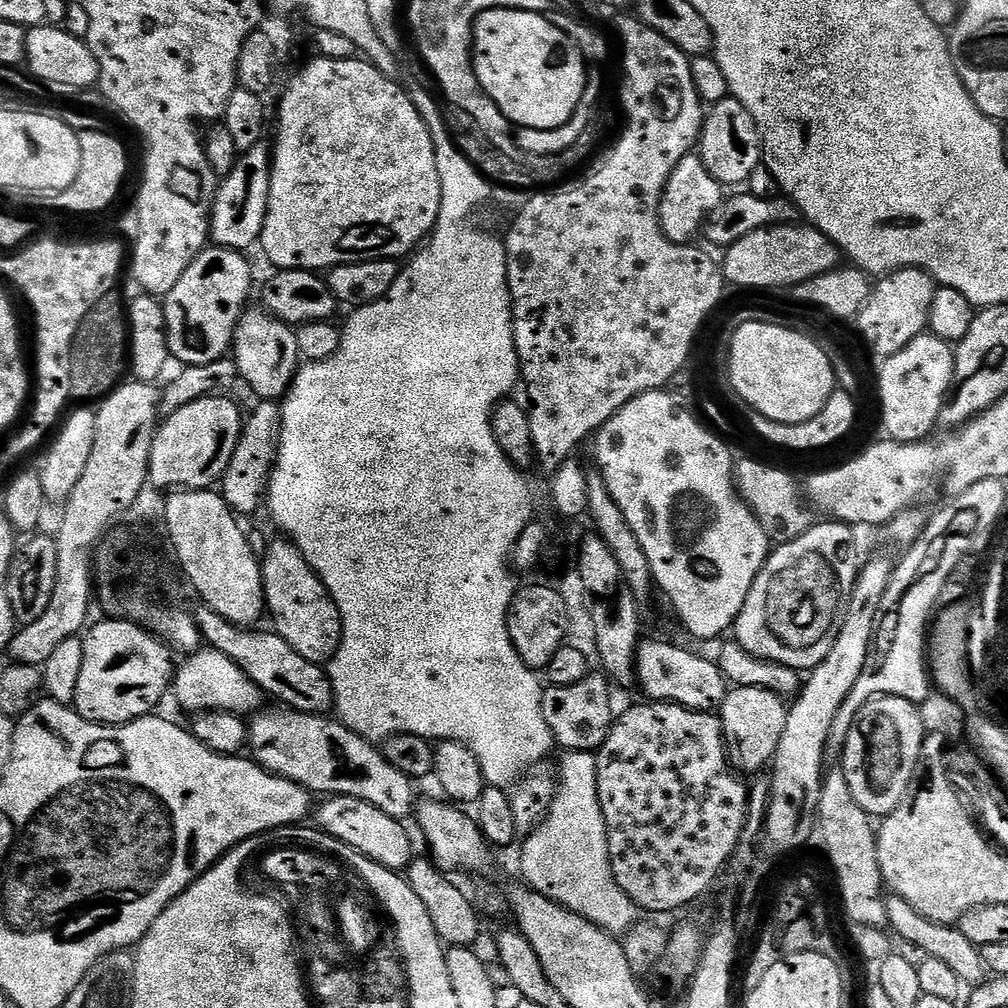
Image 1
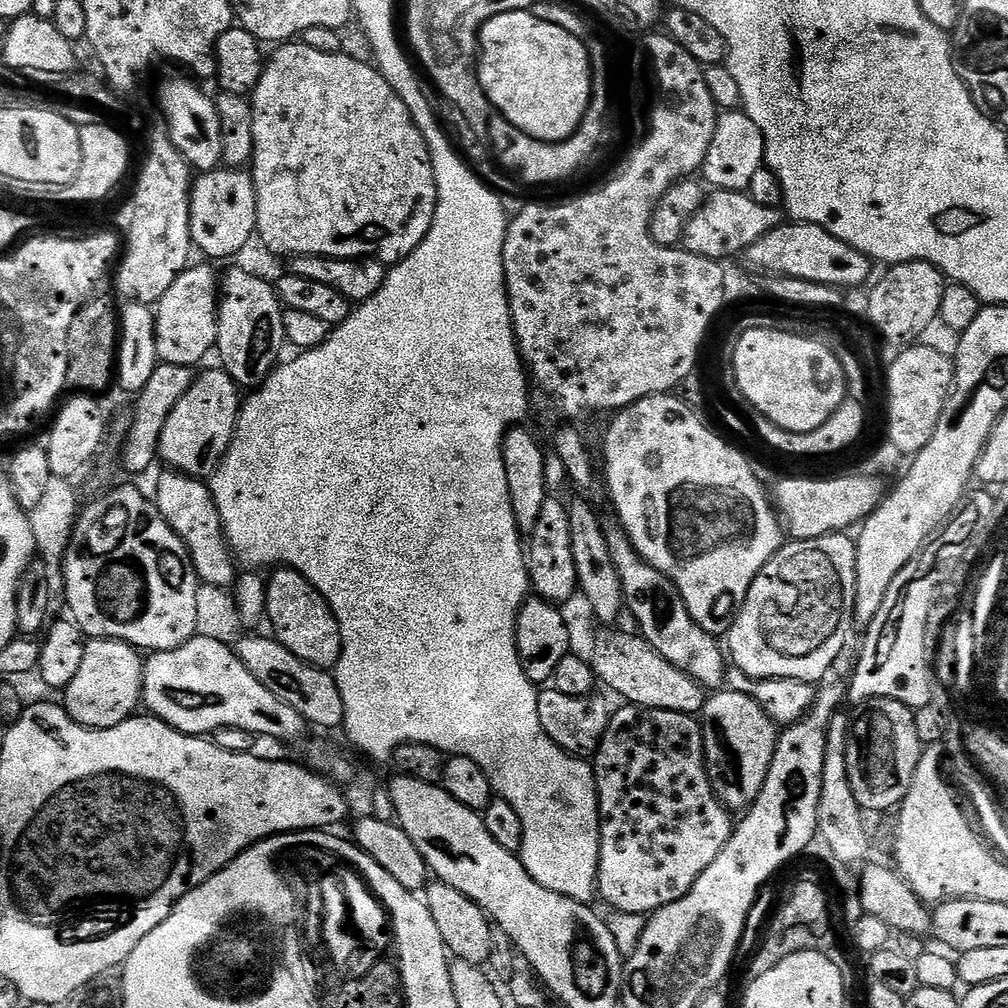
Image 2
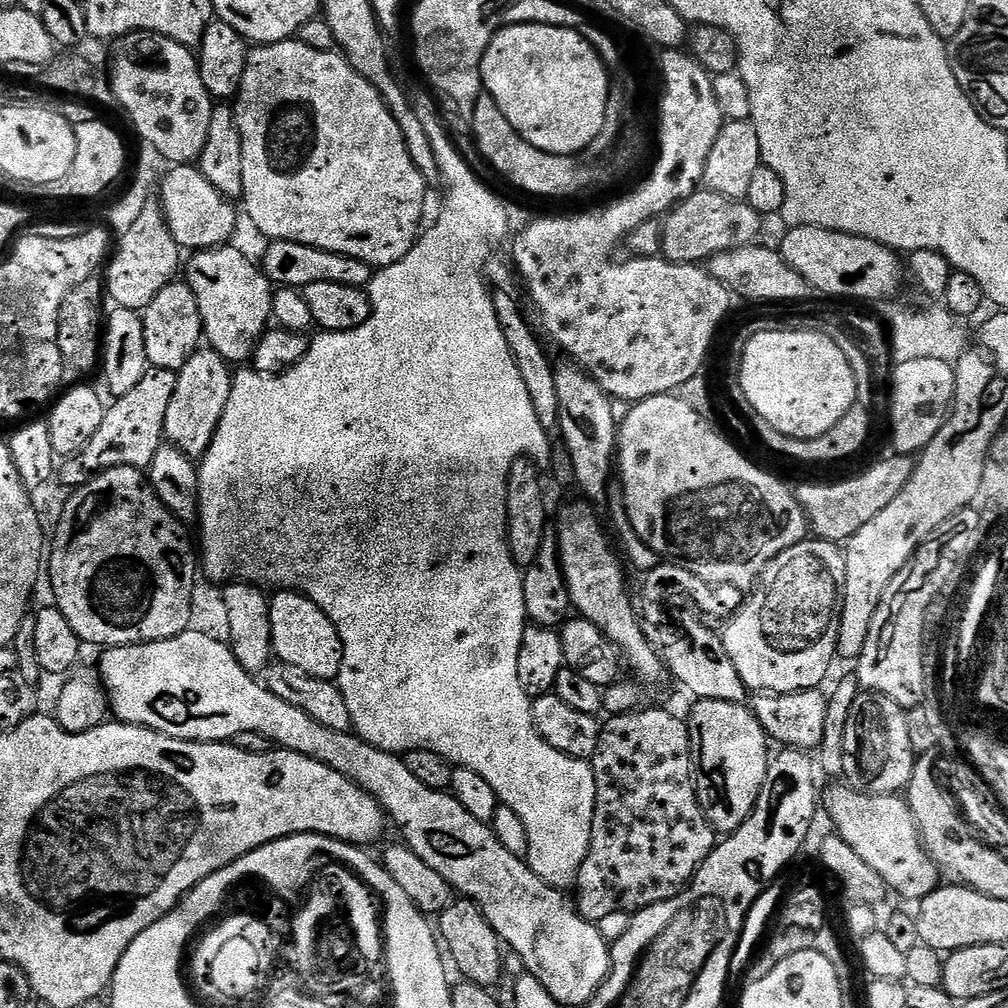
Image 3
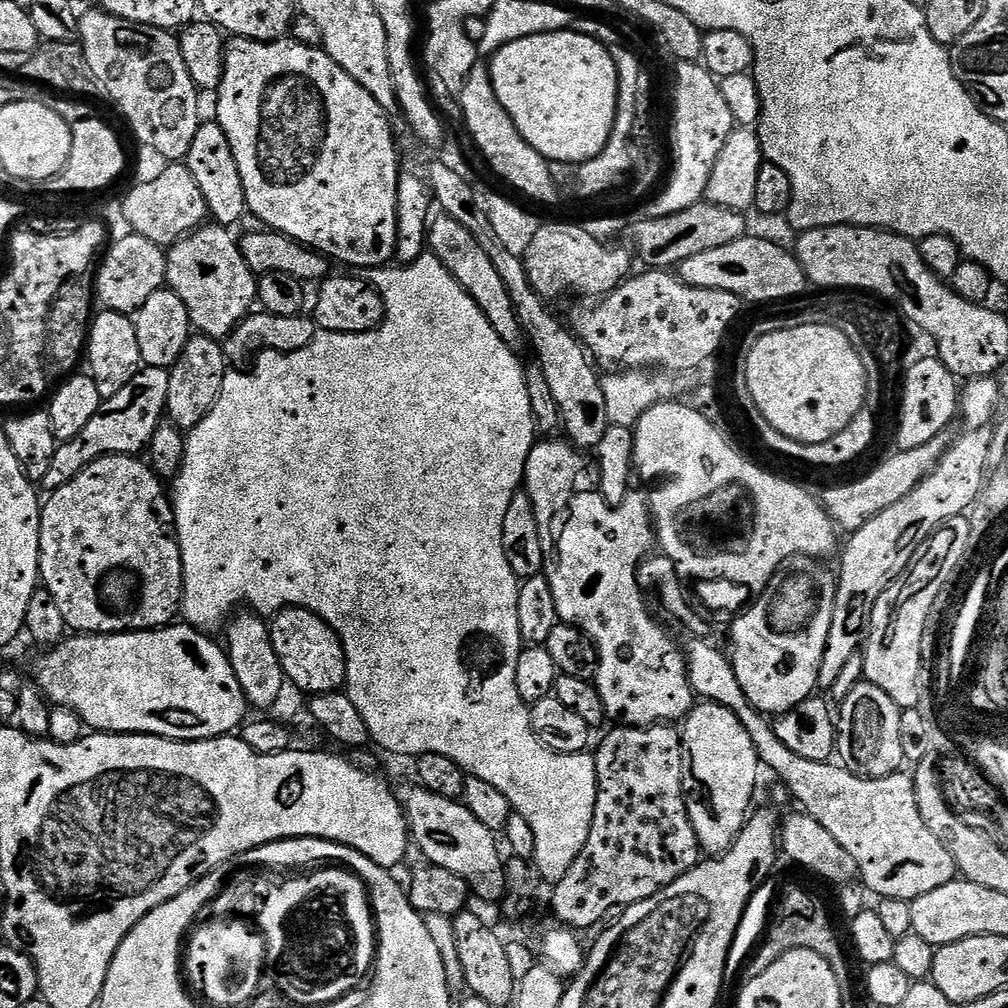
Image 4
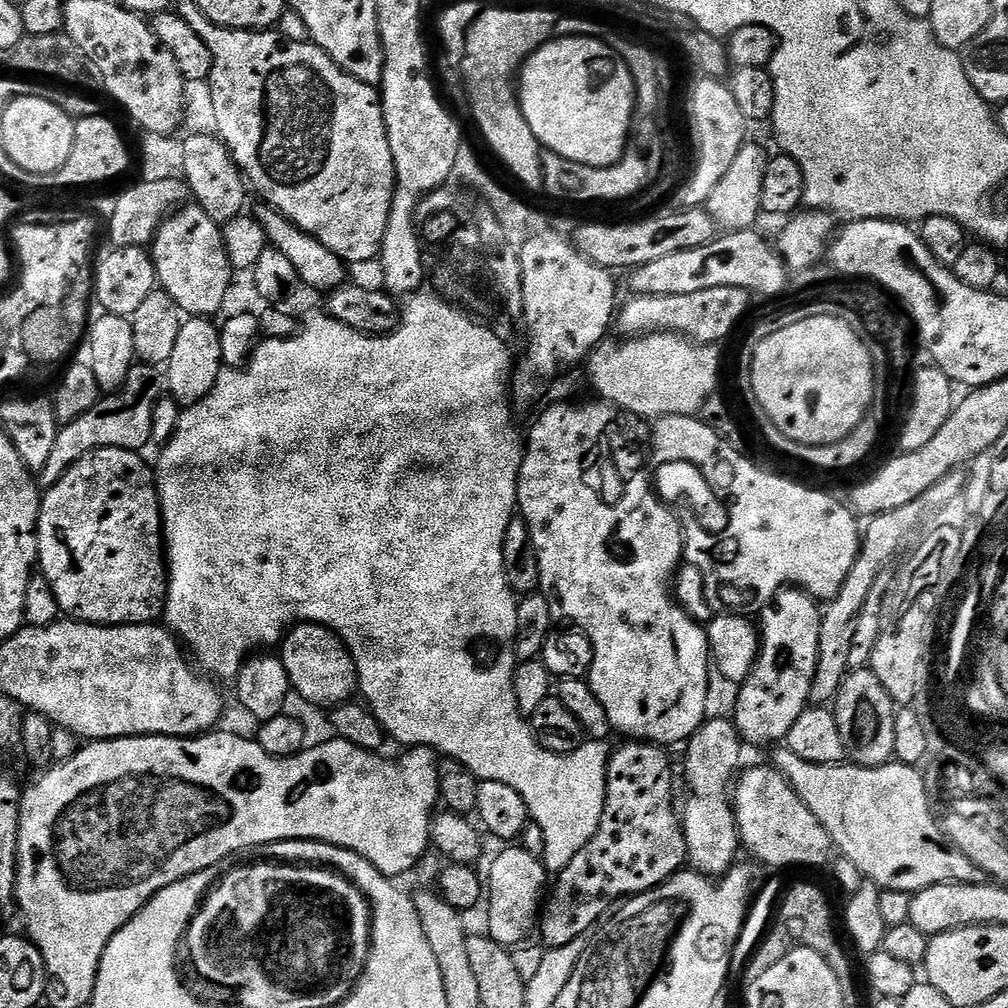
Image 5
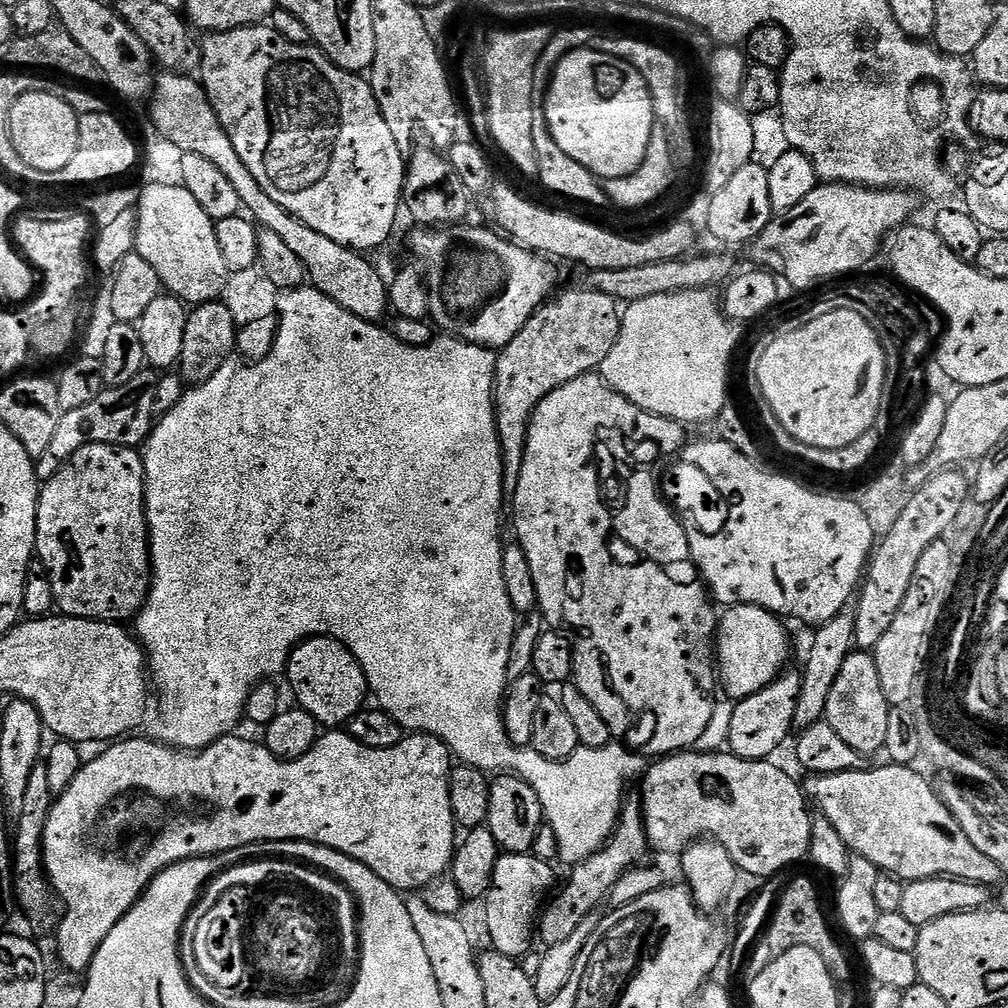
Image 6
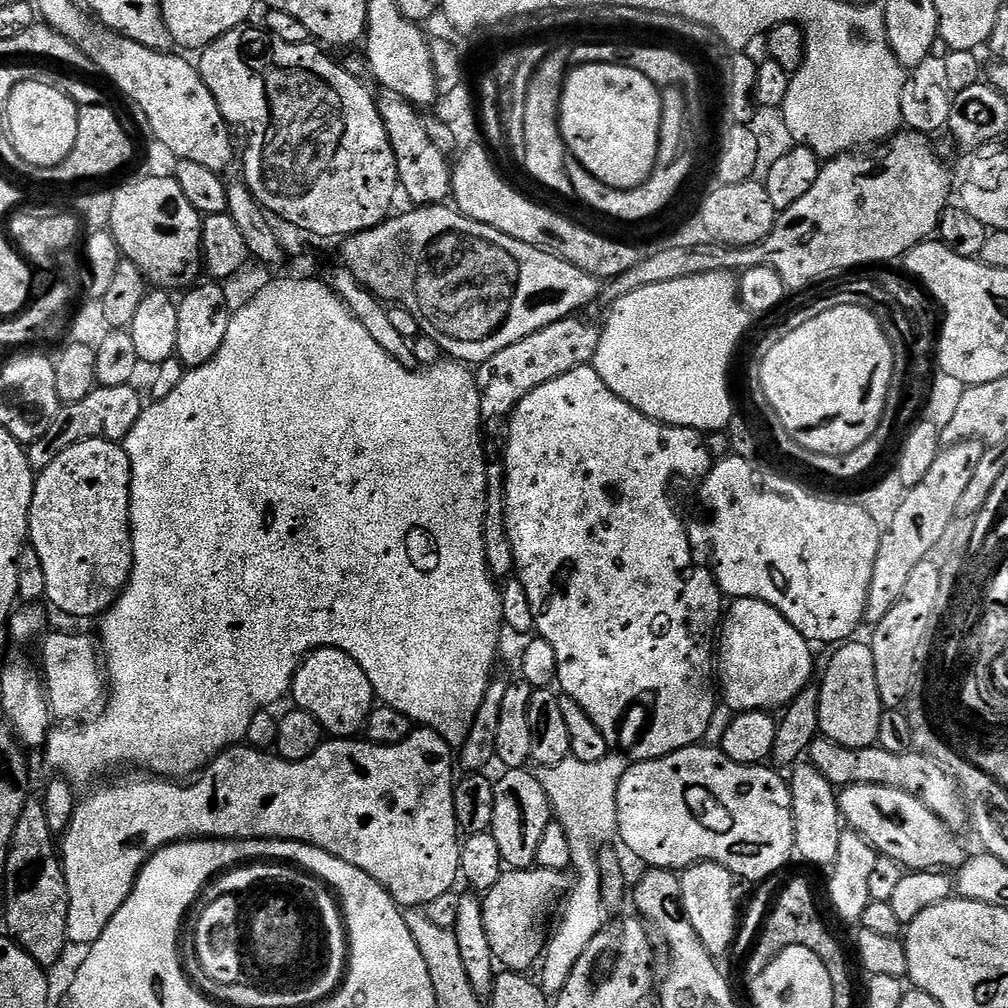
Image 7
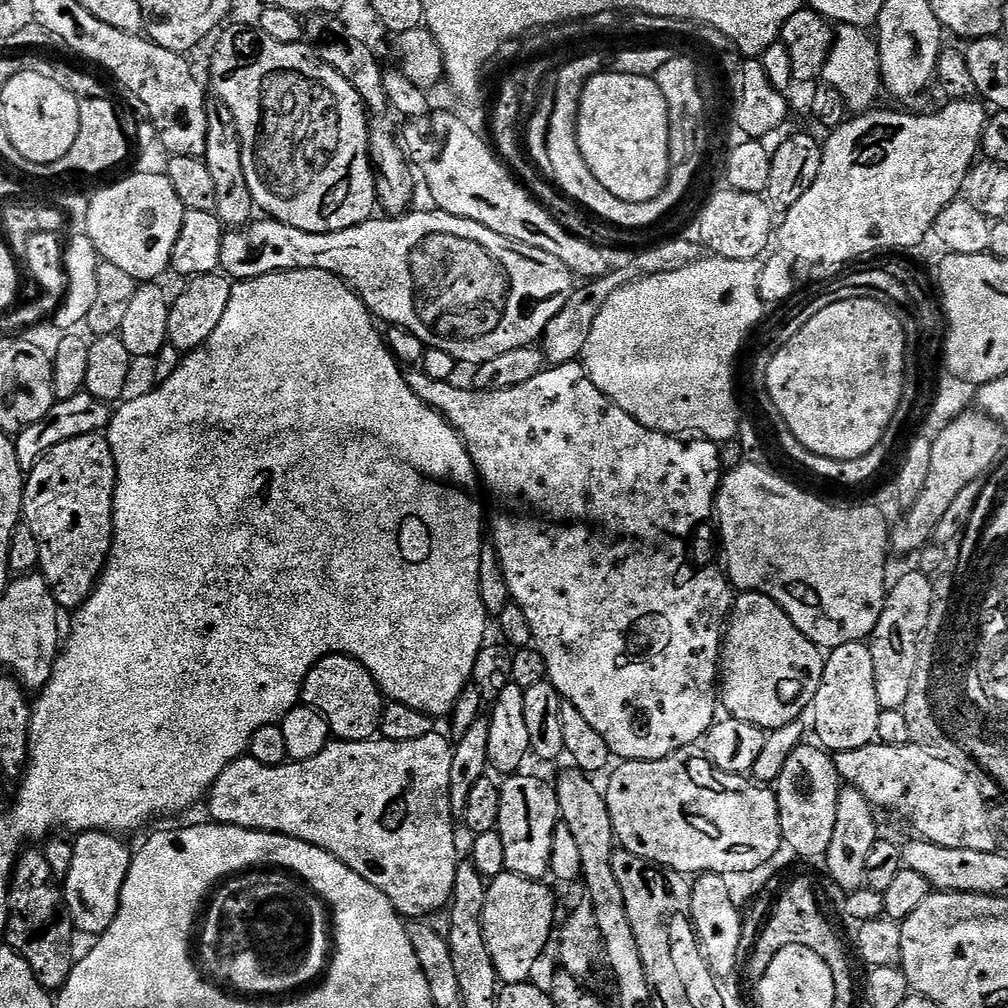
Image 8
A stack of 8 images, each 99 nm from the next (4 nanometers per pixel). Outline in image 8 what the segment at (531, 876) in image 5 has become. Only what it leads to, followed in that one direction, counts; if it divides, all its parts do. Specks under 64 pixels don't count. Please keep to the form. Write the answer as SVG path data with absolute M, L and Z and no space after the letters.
M505 871L500 876L491 877L488 884L488 907L484 913L484 937L490 950L490 958L496 967L497 977L504 984L526 984L533 979L532 971L548 944L552 932L552 896L548 893L547 883L527 880L518 874Z

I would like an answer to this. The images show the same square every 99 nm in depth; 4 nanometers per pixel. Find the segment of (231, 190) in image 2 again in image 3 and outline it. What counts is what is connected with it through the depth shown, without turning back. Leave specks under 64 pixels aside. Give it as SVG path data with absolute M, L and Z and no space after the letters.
M195 163L169 167L159 181L159 192L158 203L181 249L218 248L231 241L228 239L236 232L236 208L232 205L235 203L212 186Z

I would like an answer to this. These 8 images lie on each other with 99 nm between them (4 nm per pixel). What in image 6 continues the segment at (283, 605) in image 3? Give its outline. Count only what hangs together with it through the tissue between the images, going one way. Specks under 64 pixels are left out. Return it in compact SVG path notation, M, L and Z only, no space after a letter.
M312 636L303 640L288 655L286 679L296 695L297 705L305 708L317 724L328 730L347 725L354 714L362 711L366 704L364 699L370 696L366 674L362 666L358 666L354 654L350 654L342 642L329 636Z

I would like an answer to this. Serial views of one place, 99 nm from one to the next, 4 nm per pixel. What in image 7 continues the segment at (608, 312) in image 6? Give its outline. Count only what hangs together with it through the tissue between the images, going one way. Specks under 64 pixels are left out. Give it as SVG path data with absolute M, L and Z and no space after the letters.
M580 318L559 320L542 330L538 330L534 334L530 334L526 338L522 338L522 342L514 342L514 346L506 346L506 350L498 350L498 354L486 358L486 362L479 364L474 372L476 385L478 386L478 398L480 399L480 423L483 435L488 437L484 441L484 455L488 457L488 469L486 470L488 501L486 502L486 514L482 518L482 546L486 546L486 566L488 567L488 572L493 580L497 582L509 579L516 571L516 563L514 562L514 546L510 546L510 534L506 530L504 446L499 439L497 441L491 440L491 436L503 437L505 435L508 417L511 416L512 411L518 406L518 402L522 402L522 398L526 398L526 394L530 394L530 390L538 390L538 386L546 386L546 382L558 378L578 366L592 363L598 350L600 328L597 325L587 324L586 321L578 319Z

